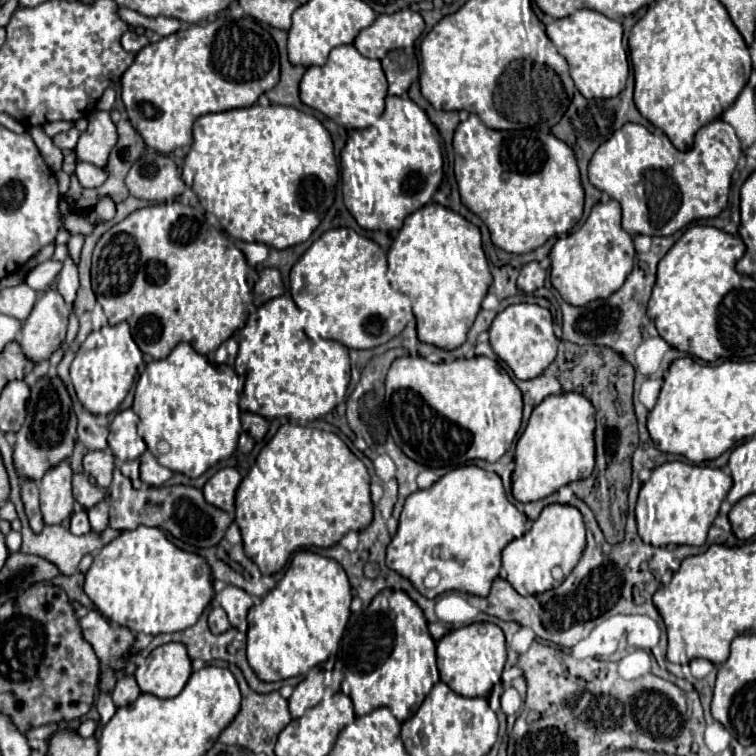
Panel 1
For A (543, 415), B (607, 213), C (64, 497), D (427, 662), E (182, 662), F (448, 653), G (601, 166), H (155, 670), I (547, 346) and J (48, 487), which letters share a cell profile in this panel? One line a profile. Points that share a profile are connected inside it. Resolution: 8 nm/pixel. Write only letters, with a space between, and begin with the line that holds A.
A
B
C J
D
E H
F
G
I

